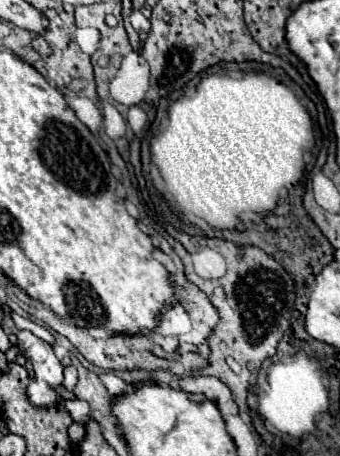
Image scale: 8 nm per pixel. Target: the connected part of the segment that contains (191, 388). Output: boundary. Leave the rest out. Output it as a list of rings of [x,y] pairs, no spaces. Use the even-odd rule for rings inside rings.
[[[190,377],[180,379],[180,387],[186,393],[202,393],[206,399],[218,405],[222,415],[238,415],[238,405],[232,399],[230,389],[216,377]]]

